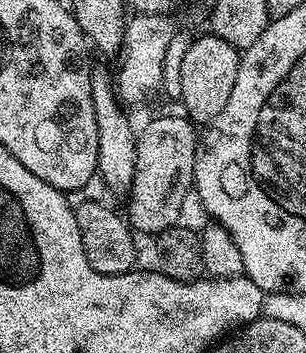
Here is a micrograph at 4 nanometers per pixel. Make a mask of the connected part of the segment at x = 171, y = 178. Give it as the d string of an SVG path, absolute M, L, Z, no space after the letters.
M183 114L160 115L145 125L136 136L134 181L128 190L126 218L133 232L151 237L160 236L164 230L181 222L184 202L193 190L192 174L196 164L198 131L191 119Z

